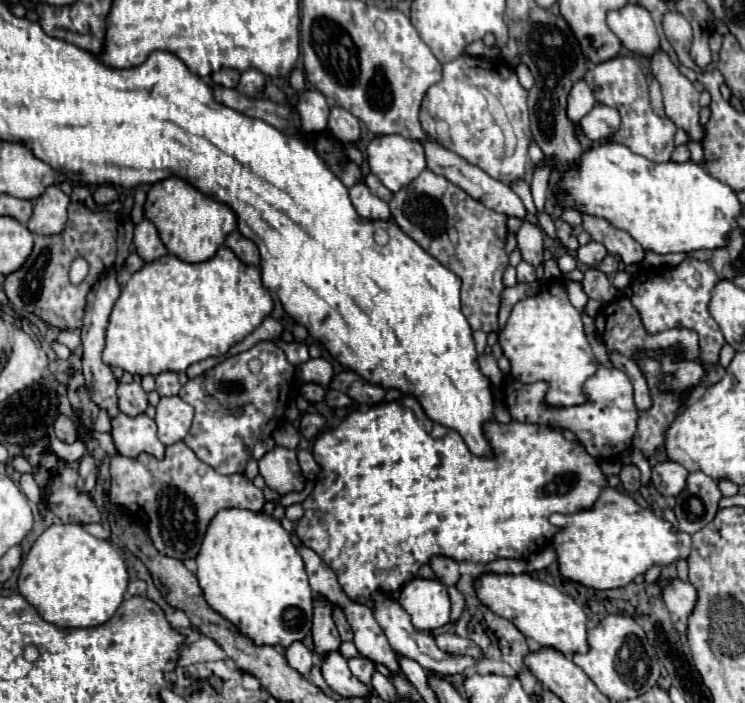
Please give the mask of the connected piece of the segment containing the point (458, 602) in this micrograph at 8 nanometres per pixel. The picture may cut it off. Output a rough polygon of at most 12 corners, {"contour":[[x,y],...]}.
{"contour":[[455,586],[449,588],[451,620],[465,610],[465,596]]}

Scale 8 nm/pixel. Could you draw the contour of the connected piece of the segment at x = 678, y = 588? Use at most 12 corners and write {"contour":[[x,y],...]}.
{"contour":[[677,578],[663,590],[671,614],[695,610],[697,590]]}

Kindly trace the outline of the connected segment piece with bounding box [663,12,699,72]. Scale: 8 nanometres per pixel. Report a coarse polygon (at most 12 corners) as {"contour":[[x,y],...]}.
{"contour":[[665,12],[663,32],[679,62],[699,72],[689,58],[693,32],[687,18]]}

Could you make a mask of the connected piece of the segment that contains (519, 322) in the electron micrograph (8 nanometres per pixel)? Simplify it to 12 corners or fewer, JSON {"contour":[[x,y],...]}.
{"contour":[[563,282],[519,300],[499,336],[545,404],[587,402],[597,358]]}

